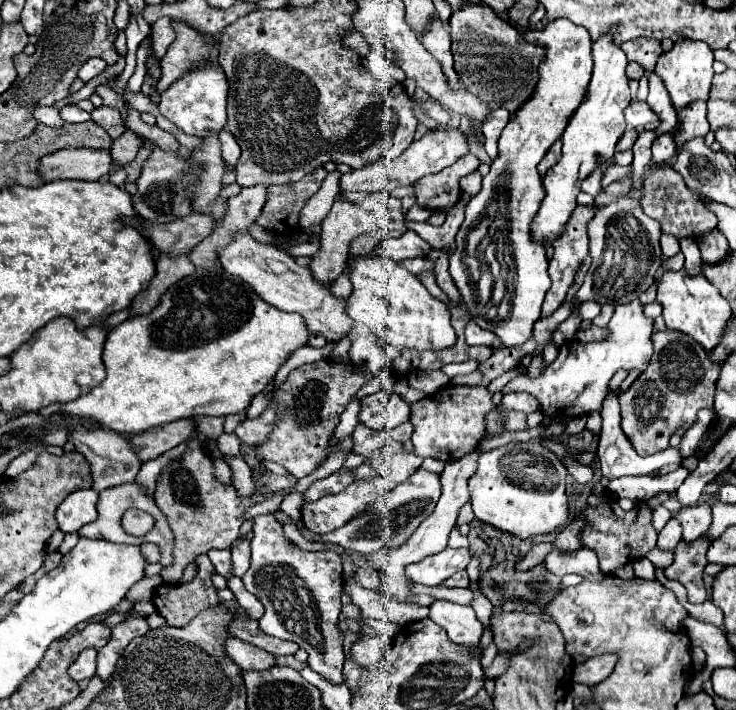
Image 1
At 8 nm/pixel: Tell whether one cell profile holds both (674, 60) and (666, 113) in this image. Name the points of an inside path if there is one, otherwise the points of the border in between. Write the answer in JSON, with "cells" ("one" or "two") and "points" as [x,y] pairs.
{"cells":"two","points":[[653,73],[662,78],[663,83],[666,85],[667,93],[670,95],[671,103],[674,105],[675,111],[677,111]]}

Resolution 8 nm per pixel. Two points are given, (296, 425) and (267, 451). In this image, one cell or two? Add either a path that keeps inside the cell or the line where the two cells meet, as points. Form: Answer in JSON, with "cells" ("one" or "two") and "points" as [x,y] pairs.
{"cells":"one","points":[[288,445]]}

